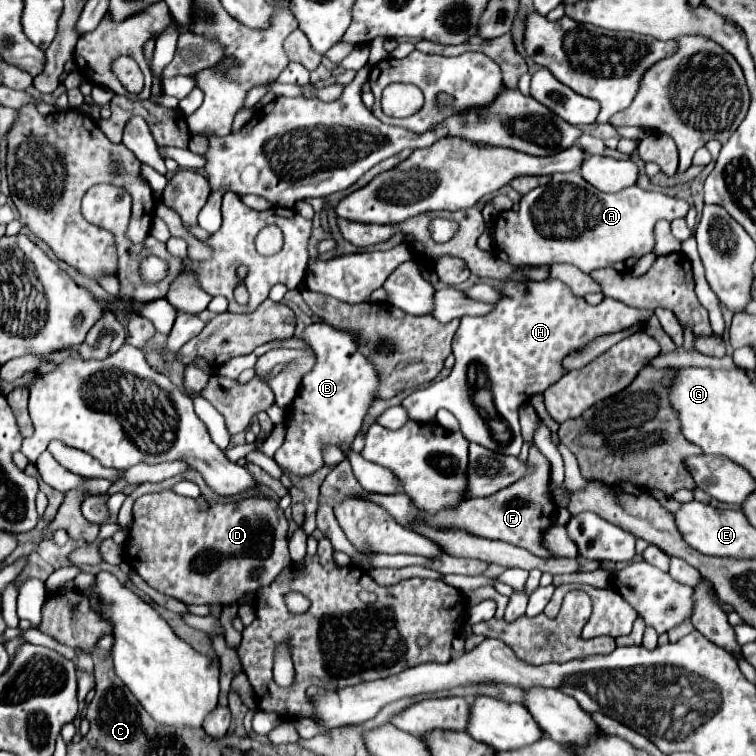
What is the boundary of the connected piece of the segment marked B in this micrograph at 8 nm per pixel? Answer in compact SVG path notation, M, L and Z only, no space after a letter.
M321 322L309 324L303 330L301 340L315 348L317 364L313 372L309 372L307 378L303 378L295 400L285 410L287 436L283 446L273 456L275 462L285 472L291 472L295 476L307 476L323 468L325 446L347 446L347 460L351 462L355 478L365 490L377 494L401 492L403 488L399 488L399 482L395 480L395 474L391 470L367 462L351 446L363 424L363 418L367 416L367 410L377 400L381 384L379 372L375 372L375 364L371 364L371 360L367 360L367 356L361 354L361 338L355 336L353 330L341 330Z

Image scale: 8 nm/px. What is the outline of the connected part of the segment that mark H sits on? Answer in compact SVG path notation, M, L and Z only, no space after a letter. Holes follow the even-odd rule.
M508 280L500 292L503 294L501 316L497 310L487 316L463 316L453 338L455 366L451 374L441 382L415 390L403 400L403 406L415 422L427 422L439 408L447 408L459 420L461 432L469 442L477 442L493 452L519 456L523 438L517 408L527 402L533 392L549 388L565 374L561 368L563 356L601 334L645 322L651 312L641 312L615 298L605 298L601 304L591 306L583 298L571 294L571 290L559 280ZM471 364L481 364L485 368L495 414L483 416L473 402L473 392L467 382Z

